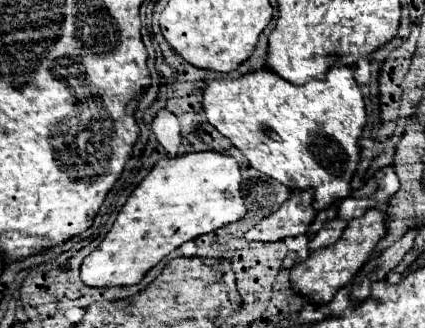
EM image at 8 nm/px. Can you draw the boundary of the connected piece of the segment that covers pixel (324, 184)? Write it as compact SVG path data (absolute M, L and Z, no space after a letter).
M333 67L325 81L299 87L267 69L241 79L215 79L203 93L203 109L209 123L247 157L253 169L289 189L315 189L317 211L351 195L351 179L361 159L359 137L367 121L353 67Z

